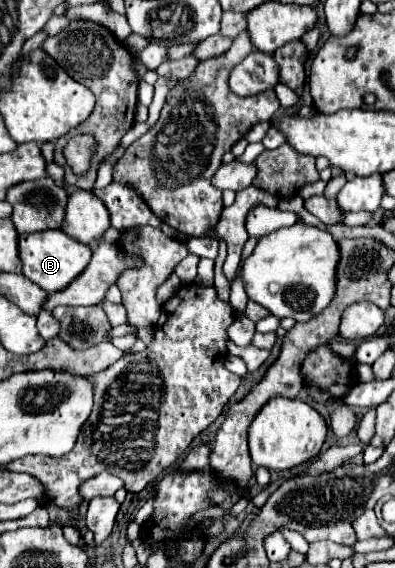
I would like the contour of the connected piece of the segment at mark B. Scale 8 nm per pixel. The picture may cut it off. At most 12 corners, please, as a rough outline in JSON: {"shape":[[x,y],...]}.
{"shape":[[62,229],[20,235],[24,275],[48,293],[88,267],[92,249]]}

